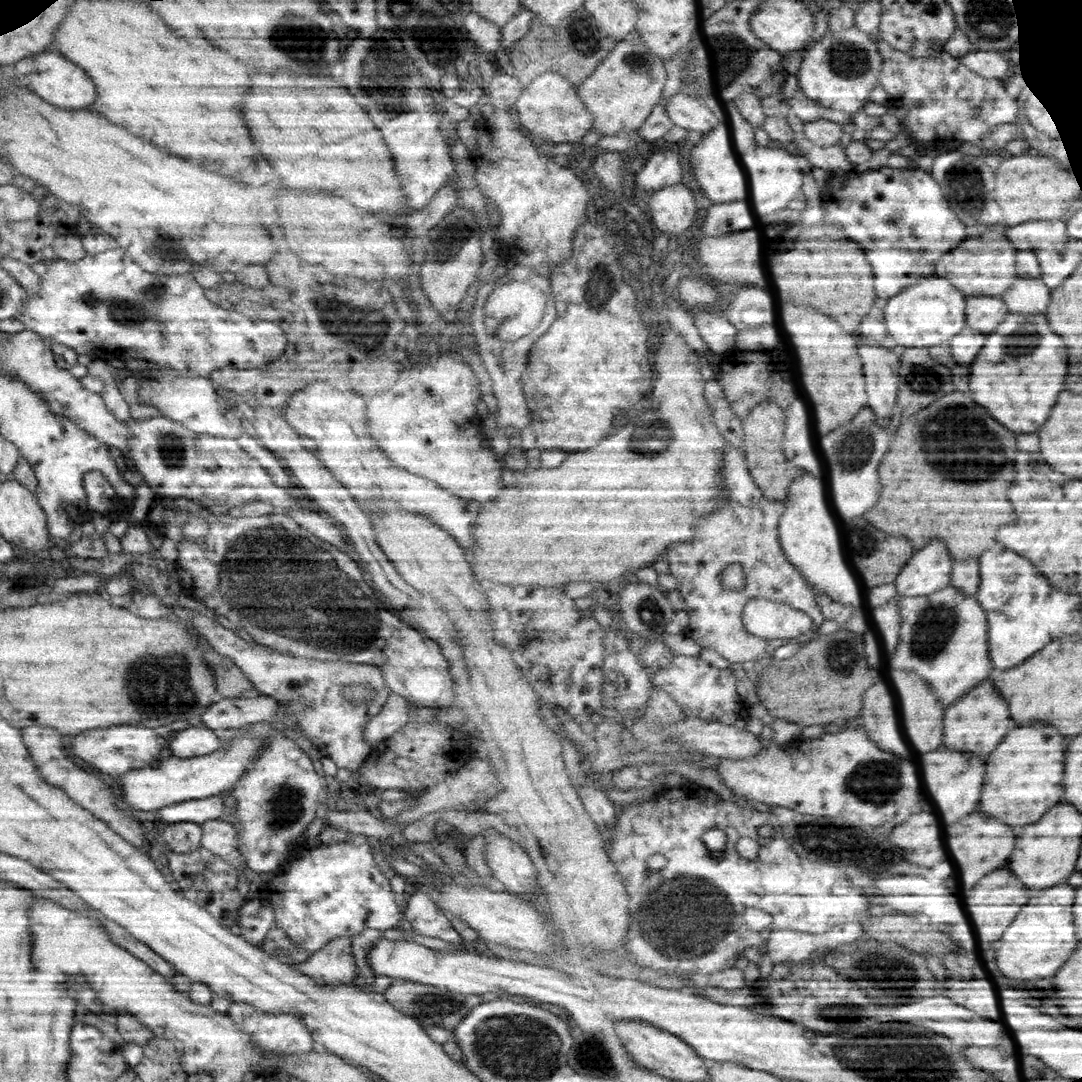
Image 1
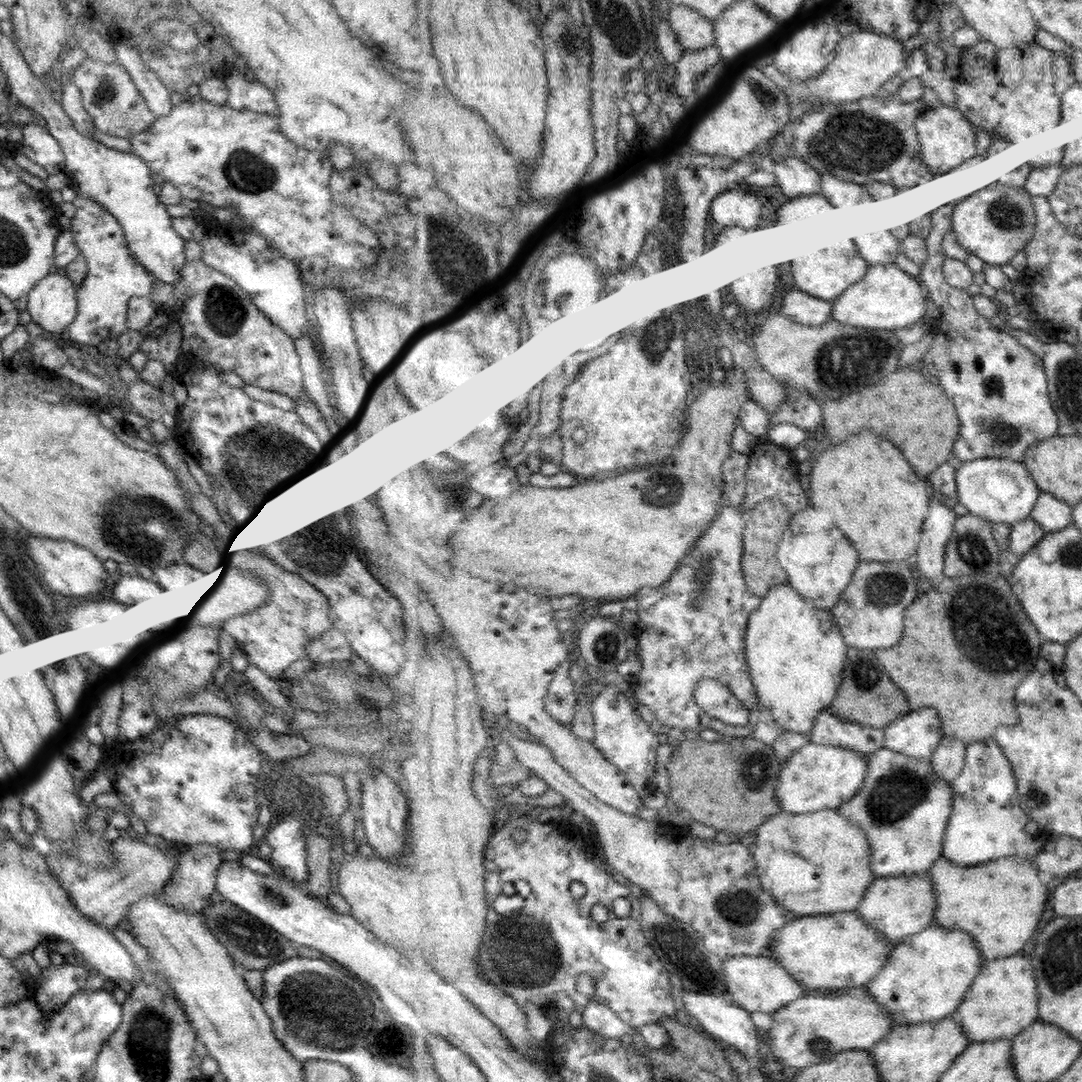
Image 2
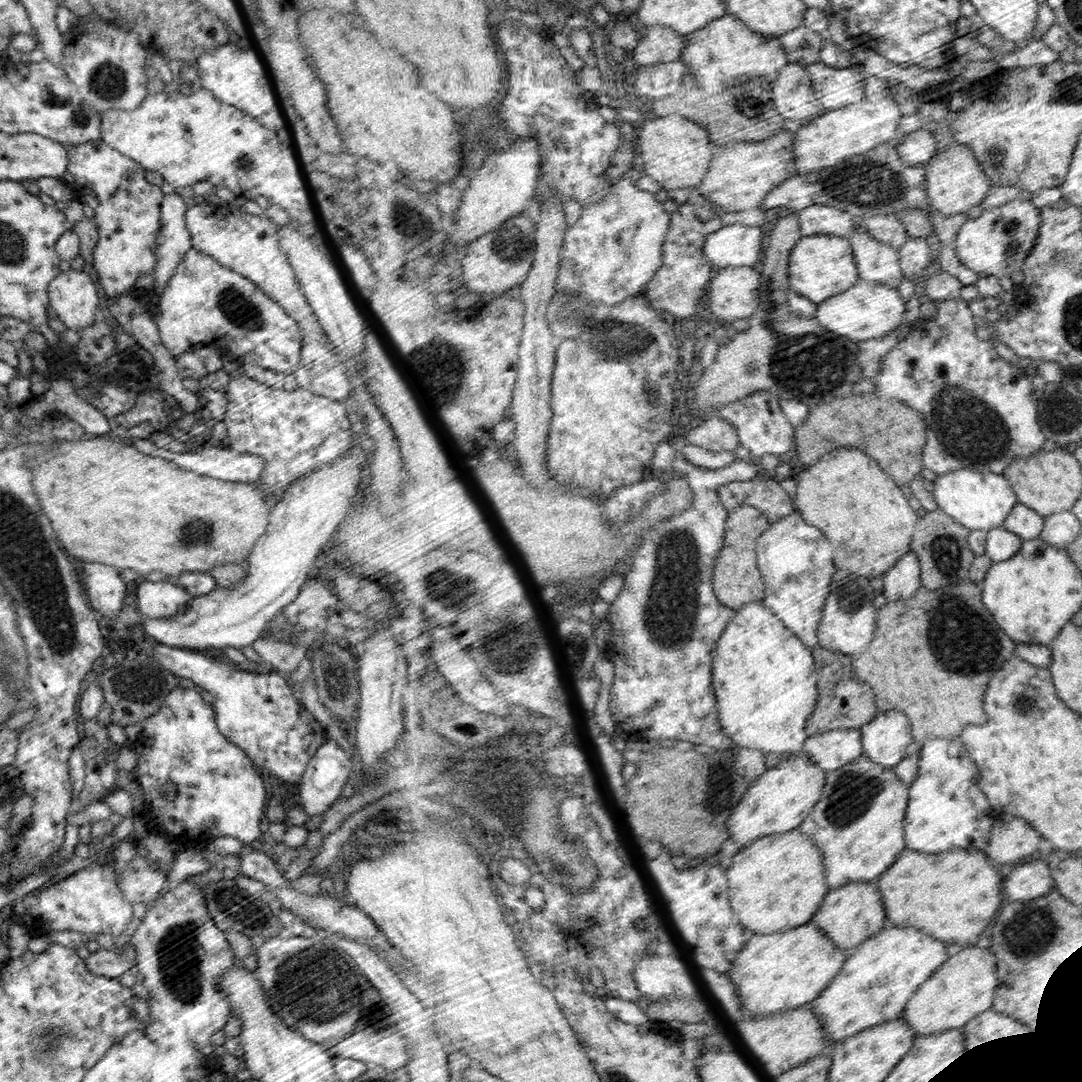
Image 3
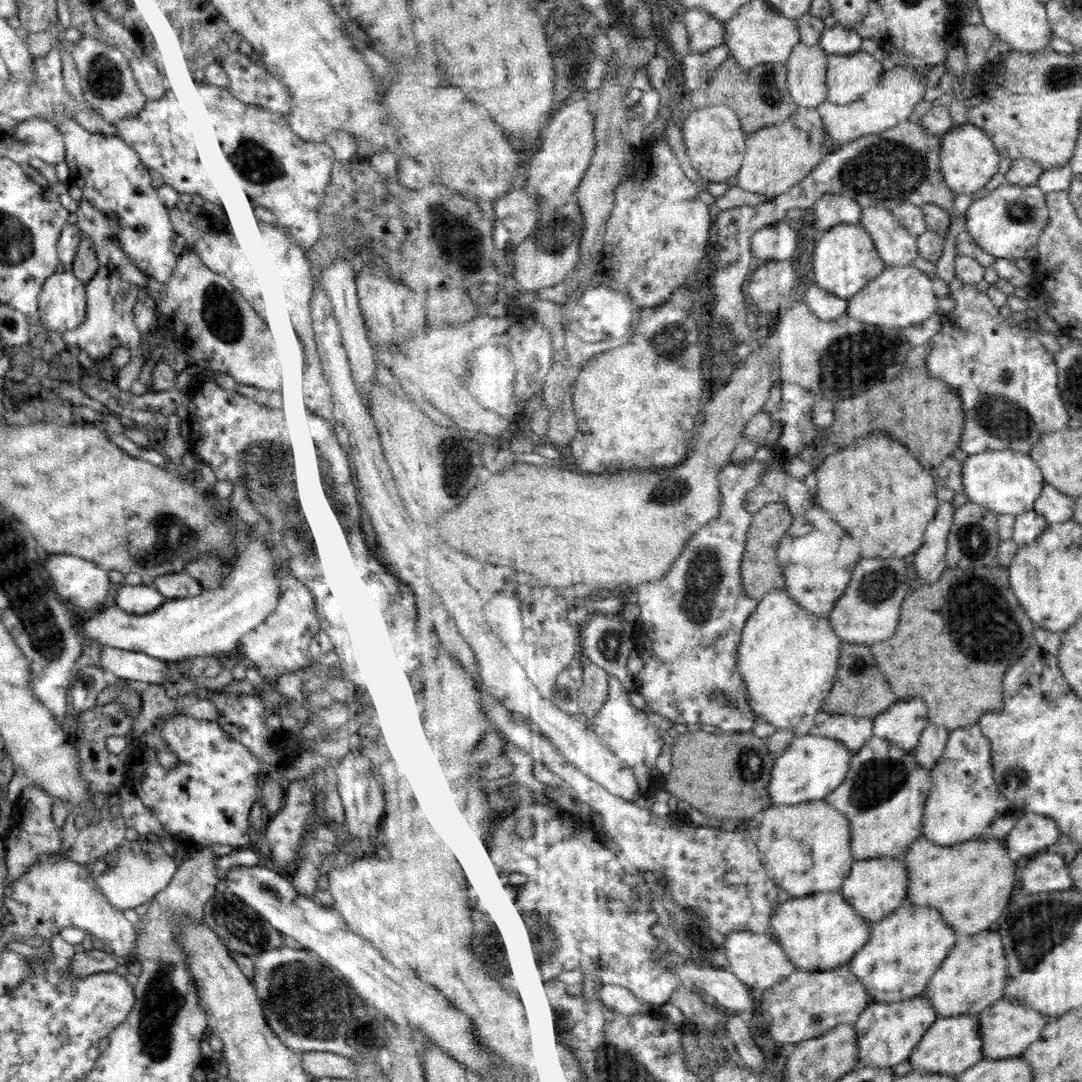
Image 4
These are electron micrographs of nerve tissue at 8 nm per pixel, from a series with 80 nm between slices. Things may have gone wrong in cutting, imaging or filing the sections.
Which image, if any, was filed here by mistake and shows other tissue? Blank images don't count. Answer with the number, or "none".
none

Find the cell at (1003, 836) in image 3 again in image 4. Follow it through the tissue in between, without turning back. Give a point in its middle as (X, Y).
(1033, 832)

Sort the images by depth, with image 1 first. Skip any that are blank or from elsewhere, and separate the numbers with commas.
1, 2, 4, 3

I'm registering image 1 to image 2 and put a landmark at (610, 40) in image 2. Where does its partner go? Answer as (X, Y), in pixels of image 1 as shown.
(420, 59)

